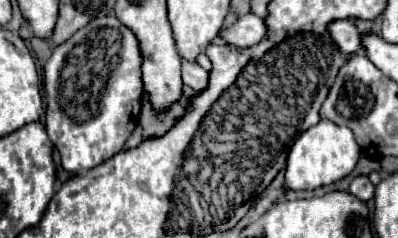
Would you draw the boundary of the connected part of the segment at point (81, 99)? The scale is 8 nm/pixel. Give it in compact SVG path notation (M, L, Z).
M115 16L93 18L85 28L75 32L67 42L53 50L53 56L45 64L45 92L47 92L47 110L45 110L45 128L49 140L61 154L61 164L67 172L79 174L87 172L117 152L139 124L141 110L141 54L135 34L123 26Z

